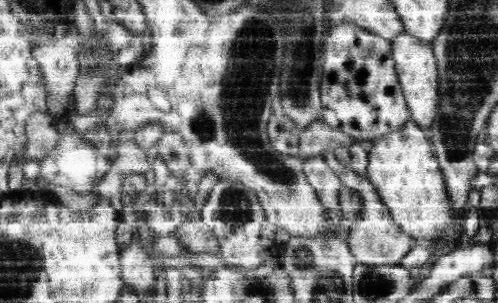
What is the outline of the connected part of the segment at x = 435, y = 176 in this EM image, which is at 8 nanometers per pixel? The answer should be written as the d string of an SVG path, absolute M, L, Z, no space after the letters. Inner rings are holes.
M409 122L402 130L374 141L368 150L366 179L374 185L402 232L425 244L439 244L456 237L451 196L447 196L438 157L419 124Z

